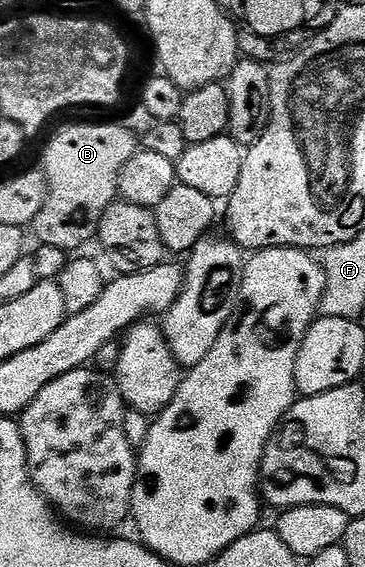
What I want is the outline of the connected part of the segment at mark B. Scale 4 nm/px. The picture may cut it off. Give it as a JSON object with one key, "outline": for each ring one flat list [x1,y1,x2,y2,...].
{"outline":[[65,123,60,128,61,137,54,139,53,150,43,153,43,172,49,190,43,211,33,220,31,232,42,245,72,251,97,237,101,217,118,196,119,171,123,171,127,159,139,152,139,137,125,125]]}

